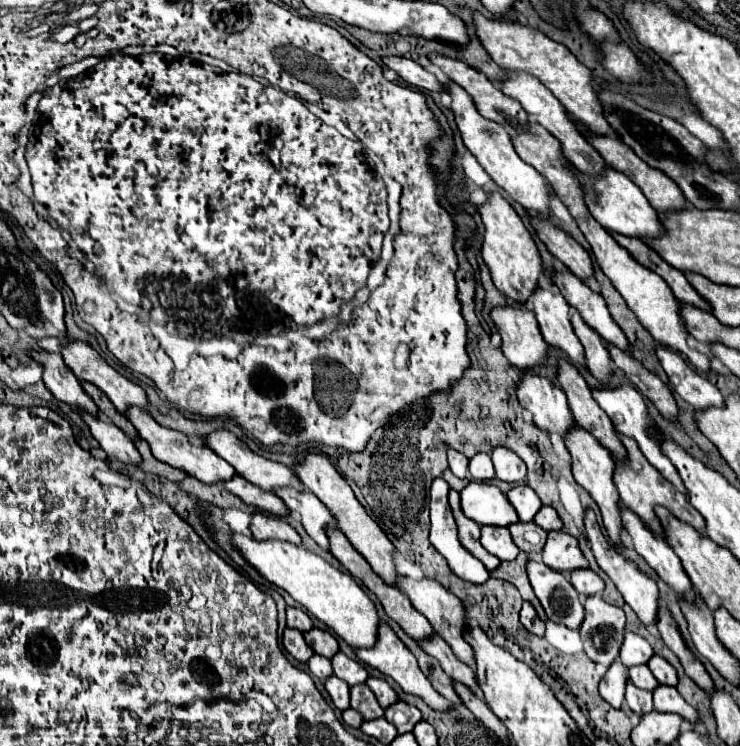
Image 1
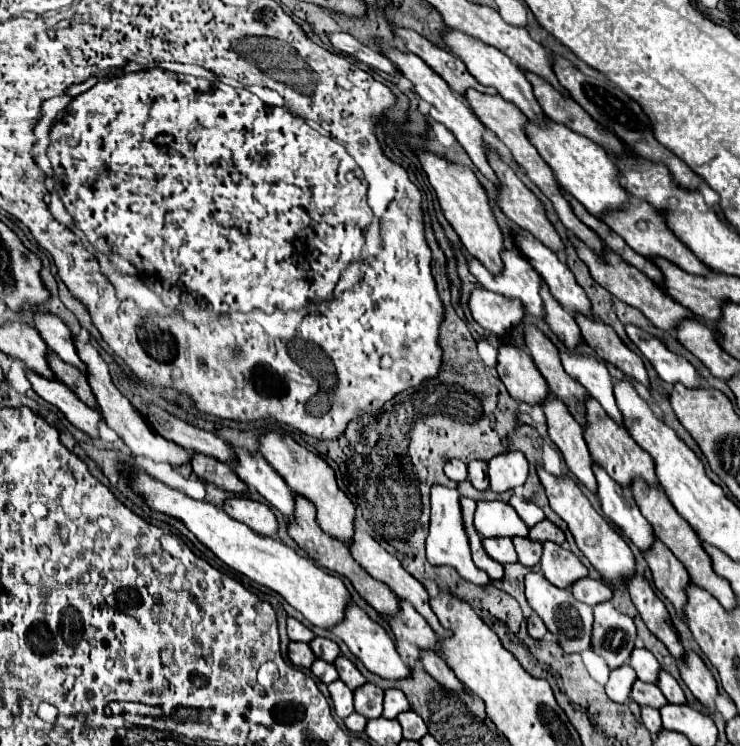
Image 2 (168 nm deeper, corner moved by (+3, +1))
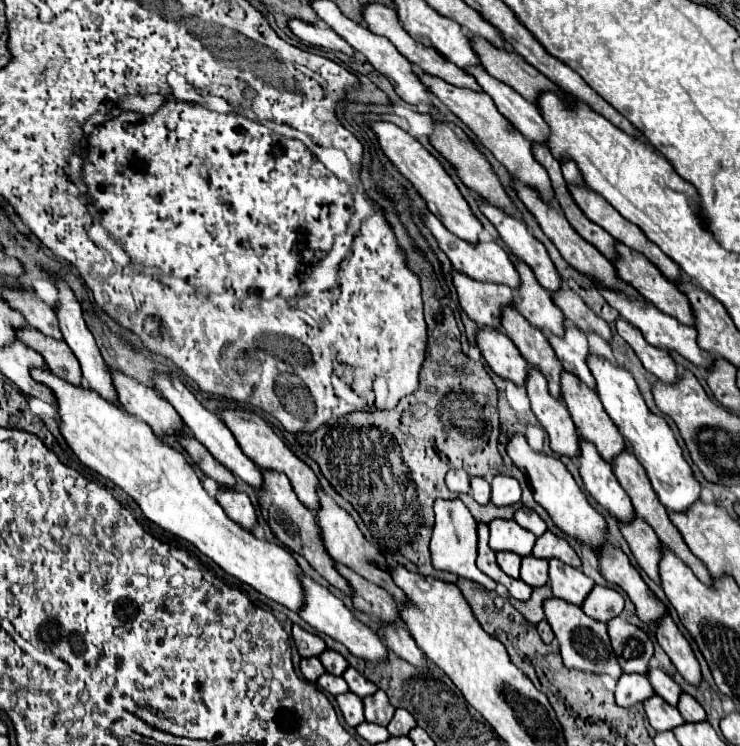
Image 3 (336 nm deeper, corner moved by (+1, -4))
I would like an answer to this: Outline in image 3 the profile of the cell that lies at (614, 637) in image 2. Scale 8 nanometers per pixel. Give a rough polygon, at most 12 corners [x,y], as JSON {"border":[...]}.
{"border":[[616,616],[608,636],[622,670],[646,674],[646,632]]}

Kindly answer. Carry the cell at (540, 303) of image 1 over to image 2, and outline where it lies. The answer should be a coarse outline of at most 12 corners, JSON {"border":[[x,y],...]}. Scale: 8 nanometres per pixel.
{"border":[[466,249],[470,273],[490,289],[516,297],[544,319],[542,279],[520,253],[502,251],[504,269],[490,275]]}

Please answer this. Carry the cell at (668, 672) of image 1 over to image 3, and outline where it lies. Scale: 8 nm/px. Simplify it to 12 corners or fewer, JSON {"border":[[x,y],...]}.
{"border":[[680,694],[678,710],[686,722],[706,720],[690,694]]}

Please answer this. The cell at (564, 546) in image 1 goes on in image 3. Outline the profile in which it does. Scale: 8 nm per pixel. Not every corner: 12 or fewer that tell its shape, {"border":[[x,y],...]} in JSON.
{"border":[[550,560],[556,598],[582,604],[594,586],[582,570]]}

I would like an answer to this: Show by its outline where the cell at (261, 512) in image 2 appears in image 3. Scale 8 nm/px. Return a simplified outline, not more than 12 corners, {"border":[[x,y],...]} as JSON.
{"border":[[228,490],[216,496],[226,516],[252,532],[256,510],[246,494]]}

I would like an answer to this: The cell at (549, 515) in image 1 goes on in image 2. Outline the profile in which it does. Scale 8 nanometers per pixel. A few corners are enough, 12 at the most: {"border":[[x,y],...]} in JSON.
{"border":[[540,521],[530,529],[532,541],[566,543],[564,531],[550,523]]}

